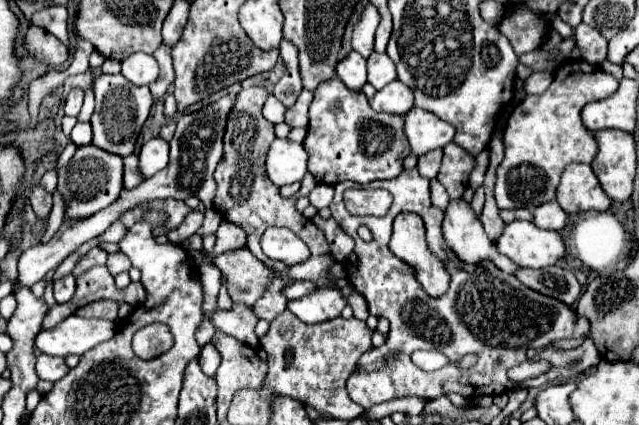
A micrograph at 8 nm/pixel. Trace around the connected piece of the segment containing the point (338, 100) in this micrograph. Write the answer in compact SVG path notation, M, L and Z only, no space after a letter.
M339 77L327 79L313 93L303 147L309 153L309 173L317 183L327 185L347 179L363 185L375 179L393 179L403 171L403 159L411 153L403 133L403 115L373 111L369 99L361 91L347 89Z

